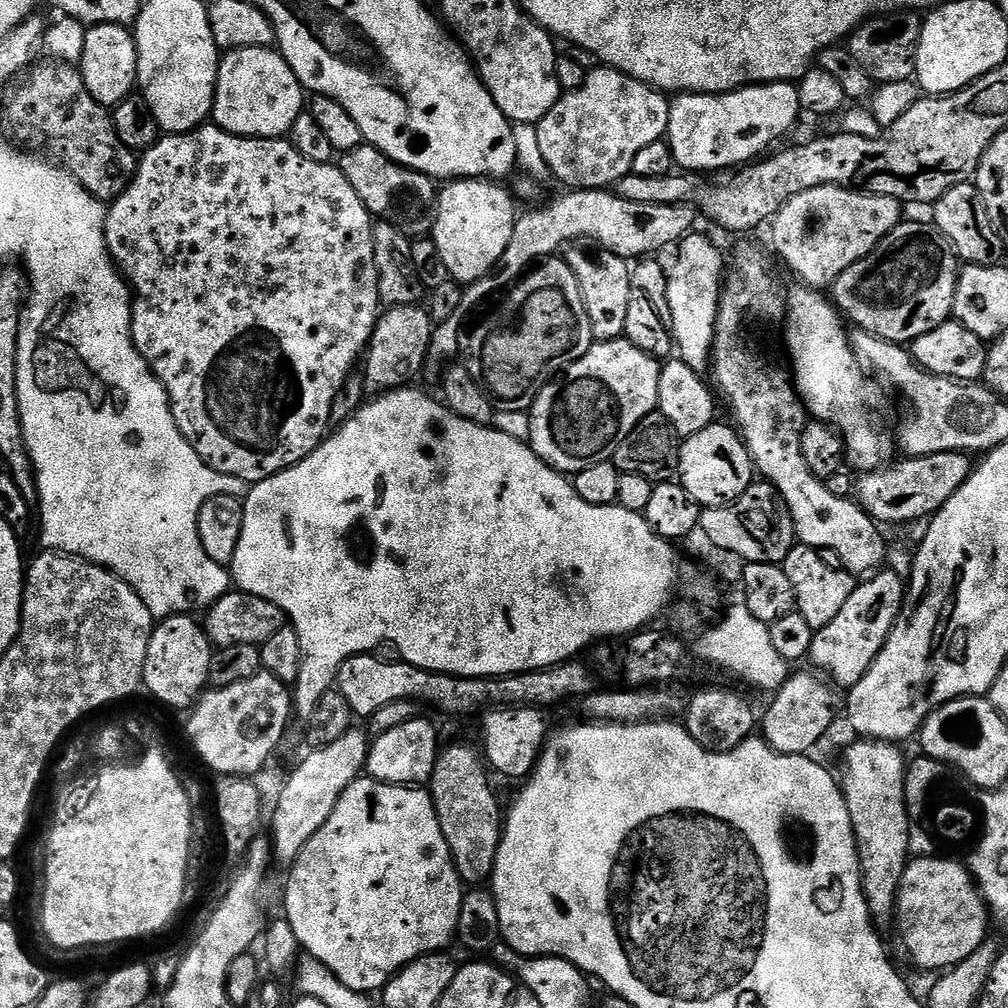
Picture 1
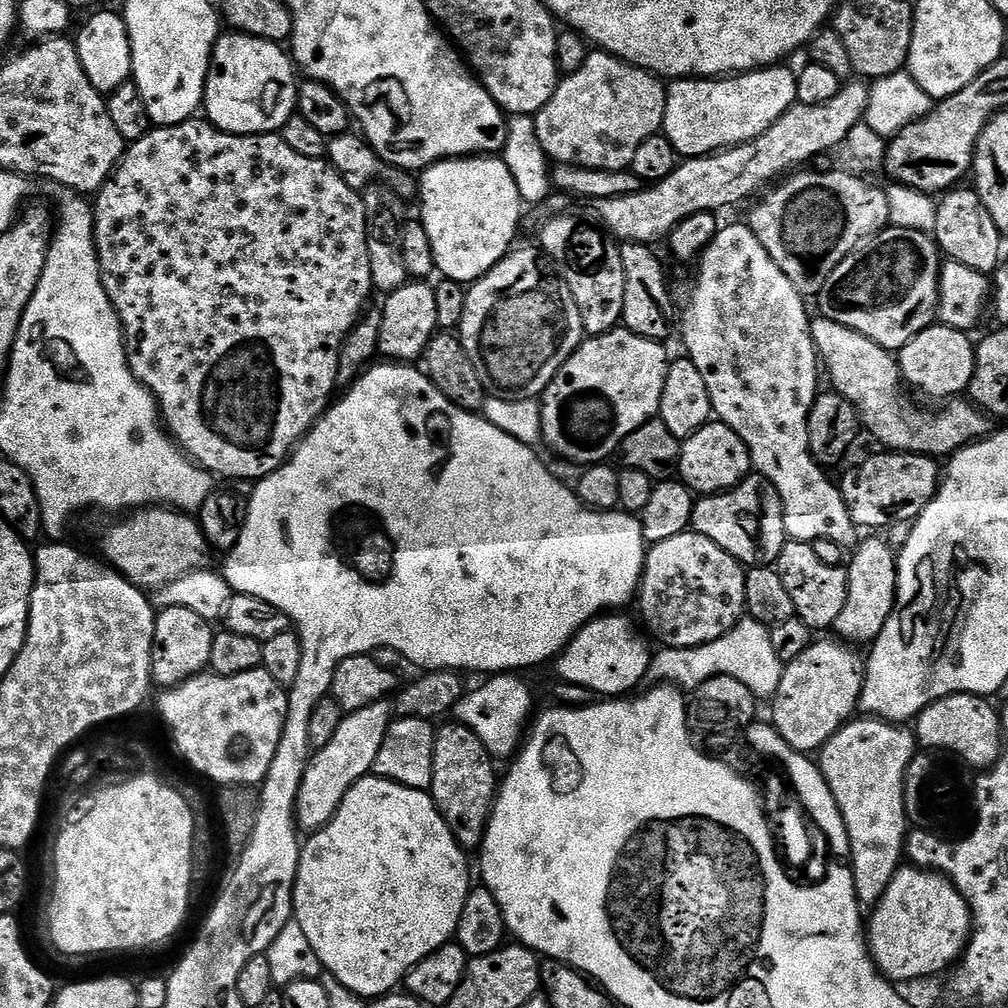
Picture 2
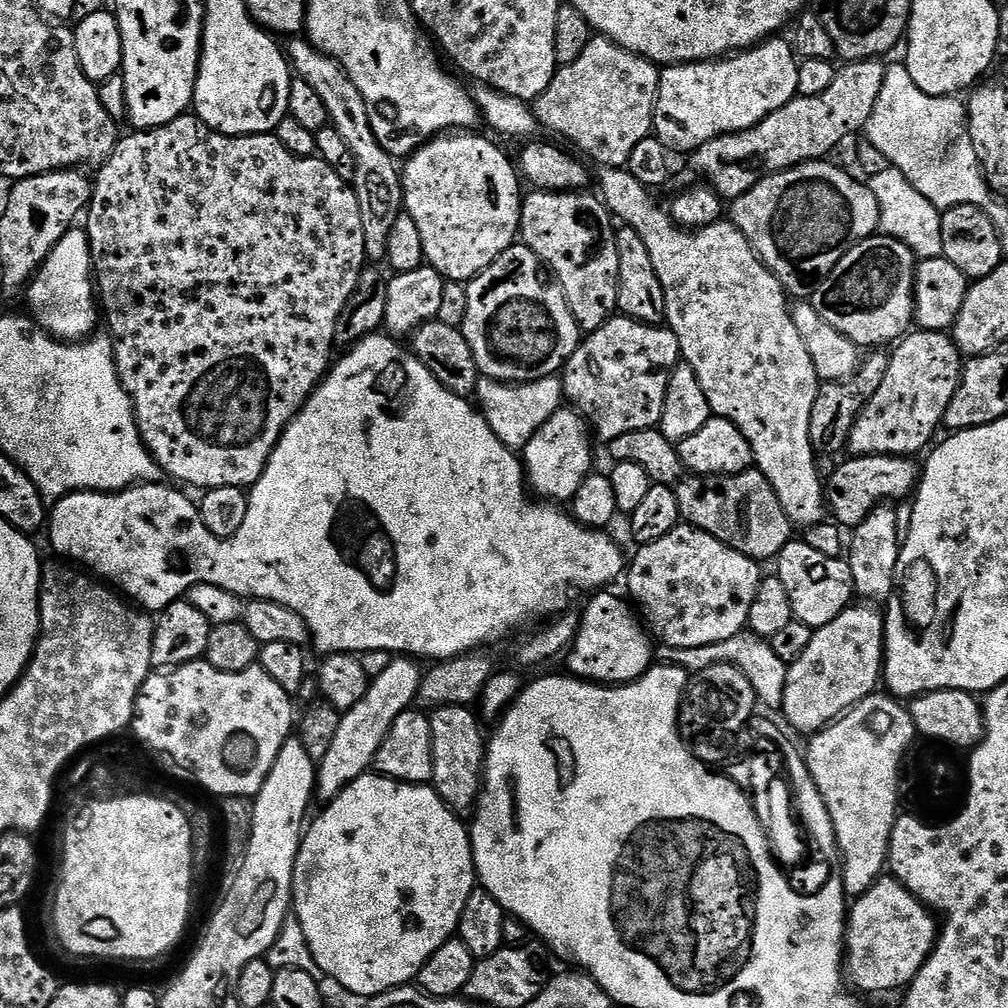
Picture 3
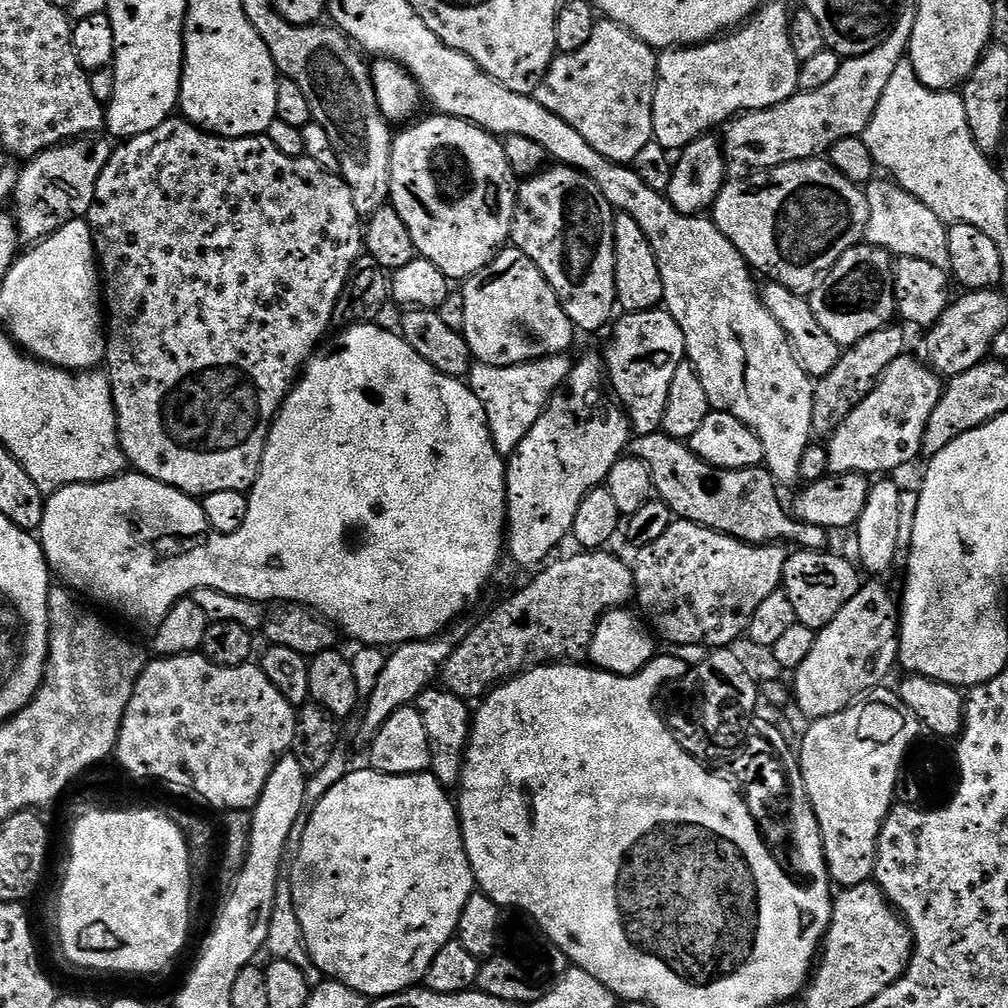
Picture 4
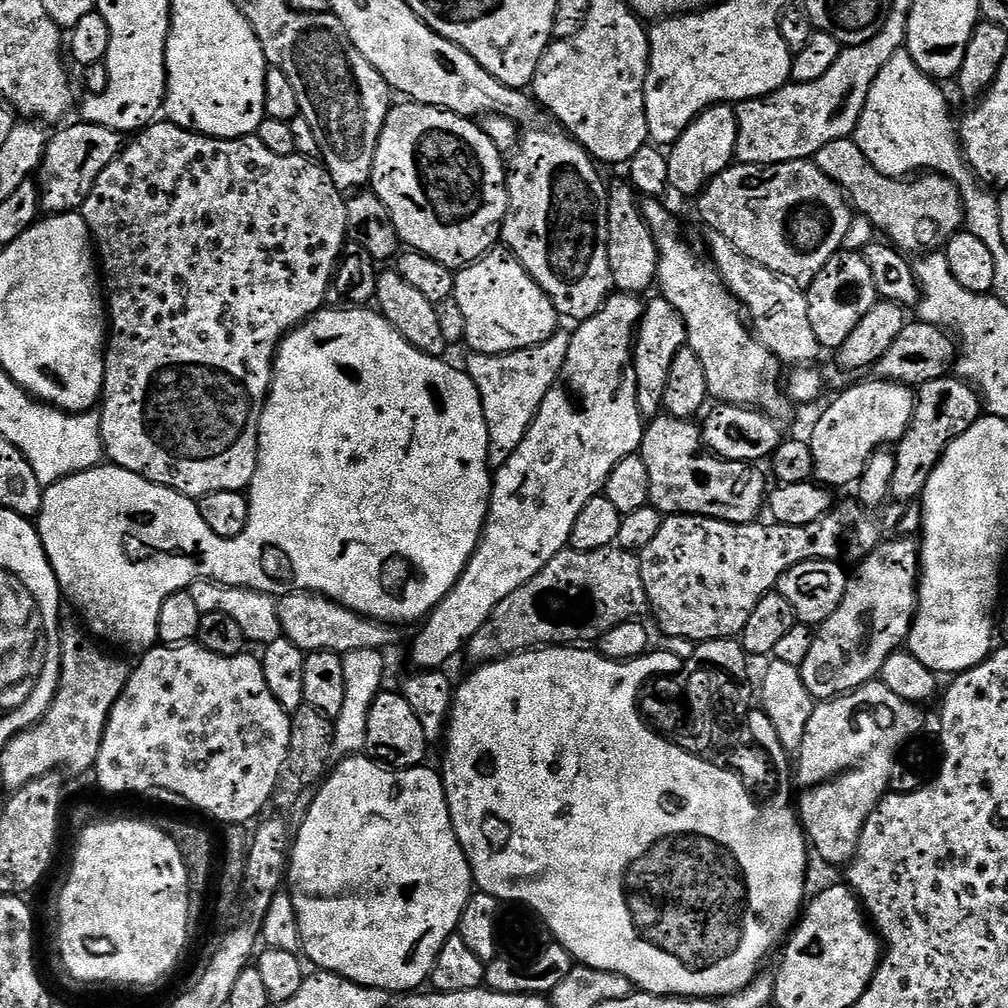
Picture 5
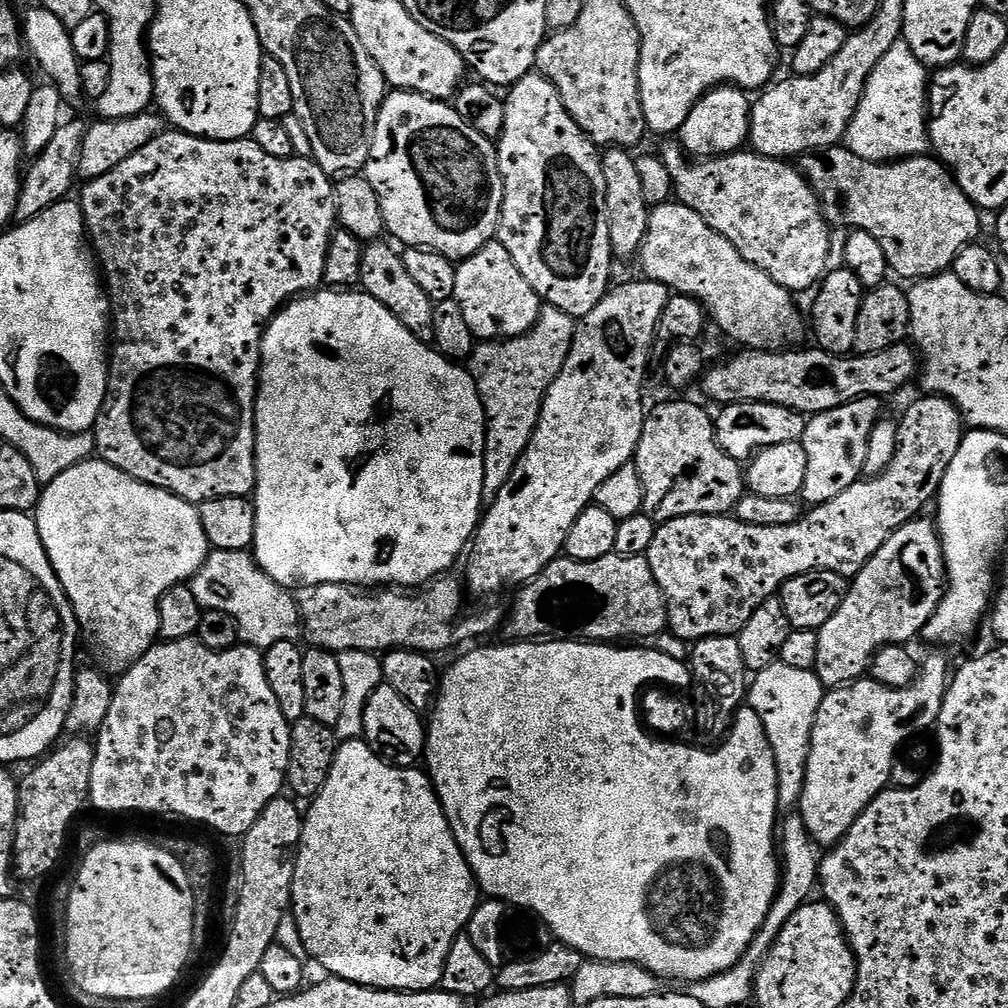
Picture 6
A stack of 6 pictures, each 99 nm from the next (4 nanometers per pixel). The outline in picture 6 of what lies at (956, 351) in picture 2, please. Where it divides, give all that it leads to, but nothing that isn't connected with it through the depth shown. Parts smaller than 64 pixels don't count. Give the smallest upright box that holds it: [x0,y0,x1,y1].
[799,396,881,506]

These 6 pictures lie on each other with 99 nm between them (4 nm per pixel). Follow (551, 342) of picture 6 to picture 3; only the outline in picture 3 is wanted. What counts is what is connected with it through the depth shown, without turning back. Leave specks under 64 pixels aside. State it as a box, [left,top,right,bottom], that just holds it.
[475,375,565,450]

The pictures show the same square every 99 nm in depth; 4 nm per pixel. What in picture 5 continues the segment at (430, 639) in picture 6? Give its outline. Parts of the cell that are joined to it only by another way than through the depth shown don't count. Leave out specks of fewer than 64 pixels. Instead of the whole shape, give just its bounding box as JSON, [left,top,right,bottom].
[278,592,397,654]

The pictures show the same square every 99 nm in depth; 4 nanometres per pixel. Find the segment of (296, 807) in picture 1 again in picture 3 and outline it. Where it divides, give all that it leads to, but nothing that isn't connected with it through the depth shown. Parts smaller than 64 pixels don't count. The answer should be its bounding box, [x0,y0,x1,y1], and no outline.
[316,658,422,803]

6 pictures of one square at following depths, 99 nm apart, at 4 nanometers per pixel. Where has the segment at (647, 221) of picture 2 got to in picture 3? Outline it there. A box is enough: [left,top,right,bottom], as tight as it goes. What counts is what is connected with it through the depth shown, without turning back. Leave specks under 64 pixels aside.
[690,60,885,202]

